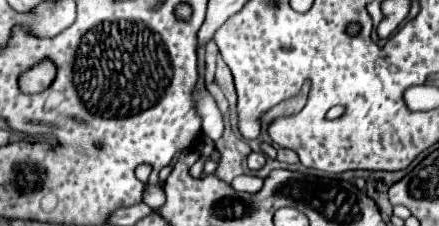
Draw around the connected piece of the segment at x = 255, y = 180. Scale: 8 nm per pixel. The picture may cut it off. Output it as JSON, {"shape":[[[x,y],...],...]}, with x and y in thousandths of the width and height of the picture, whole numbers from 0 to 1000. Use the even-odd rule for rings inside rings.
{"shape":[[[549,770],[526,814],[549,850],[585,850],[599,823],[599,788],[576,779],[576,770]]]}

